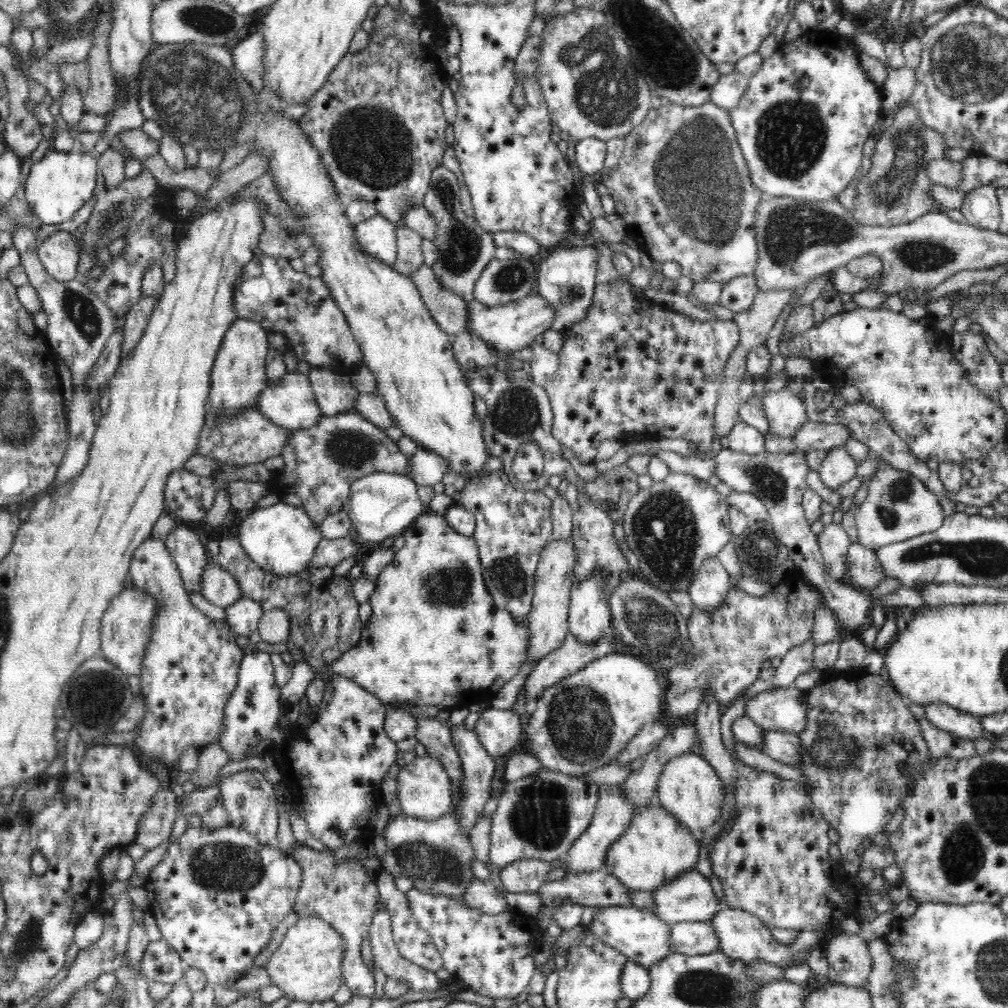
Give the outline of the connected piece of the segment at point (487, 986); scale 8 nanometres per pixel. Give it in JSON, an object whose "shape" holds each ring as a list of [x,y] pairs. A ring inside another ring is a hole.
{"shape":[[[416,887],[405,893],[413,917],[440,952],[443,968],[450,973],[452,980],[462,981],[468,990],[492,999],[515,1000],[524,997],[526,986],[538,972],[534,952],[544,942],[530,938],[530,932],[518,924],[516,916],[512,922],[506,922],[506,911],[486,914],[468,906],[462,898],[430,894]]]}

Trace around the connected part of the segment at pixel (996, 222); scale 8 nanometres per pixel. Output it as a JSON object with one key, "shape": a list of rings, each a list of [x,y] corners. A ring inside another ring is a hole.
{"shape":[[[988,184],[969,192],[963,200],[961,213],[963,222],[972,226],[998,232],[1001,223],[996,187]]]}

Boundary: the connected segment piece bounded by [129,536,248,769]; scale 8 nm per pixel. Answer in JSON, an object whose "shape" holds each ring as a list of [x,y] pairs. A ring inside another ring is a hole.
{"shape":[[[149,537],[140,543],[132,555],[129,574],[132,576],[133,587],[142,590],[159,602],[156,618],[152,620],[150,642],[144,650],[144,662],[140,670],[140,697],[146,701],[146,714],[142,722],[136,726],[139,738],[131,745],[135,750],[148,756],[149,760],[158,760],[168,768],[177,768],[178,760],[184,749],[195,746],[203,749],[217,742],[223,729],[224,707],[229,701],[232,691],[236,688],[241,660],[248,653],[238,647],[226,622],[213,621],[196,609],[184,589],[184,585],[165,540]]]}

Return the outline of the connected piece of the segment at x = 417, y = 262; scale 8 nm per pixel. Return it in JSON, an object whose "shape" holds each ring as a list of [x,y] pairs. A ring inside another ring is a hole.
{"shape":[[[406,226],[397,227],[395,235],[398,252],[392,267],[400,274],[410,277],[414,270],[425,264],[422,253],[423,236]]]}

